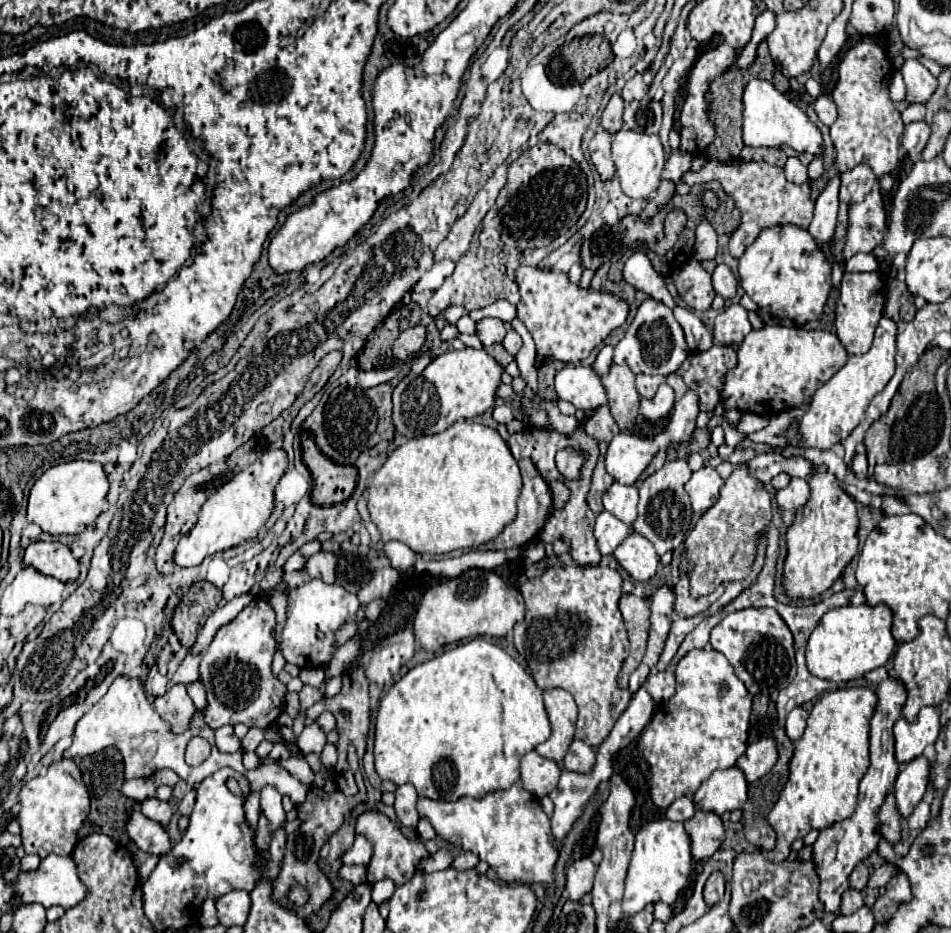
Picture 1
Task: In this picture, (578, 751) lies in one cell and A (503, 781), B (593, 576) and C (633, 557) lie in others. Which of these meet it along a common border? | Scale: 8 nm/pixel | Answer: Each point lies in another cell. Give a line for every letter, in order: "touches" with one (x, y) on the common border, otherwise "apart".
A: apart
B: touches (585, 742)
C: apart

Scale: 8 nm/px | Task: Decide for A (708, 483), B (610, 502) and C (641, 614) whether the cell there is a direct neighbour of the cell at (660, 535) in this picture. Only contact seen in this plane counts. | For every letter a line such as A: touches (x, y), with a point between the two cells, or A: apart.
A: touches (688, 495)
B: touches (637, 506)
C: apart

